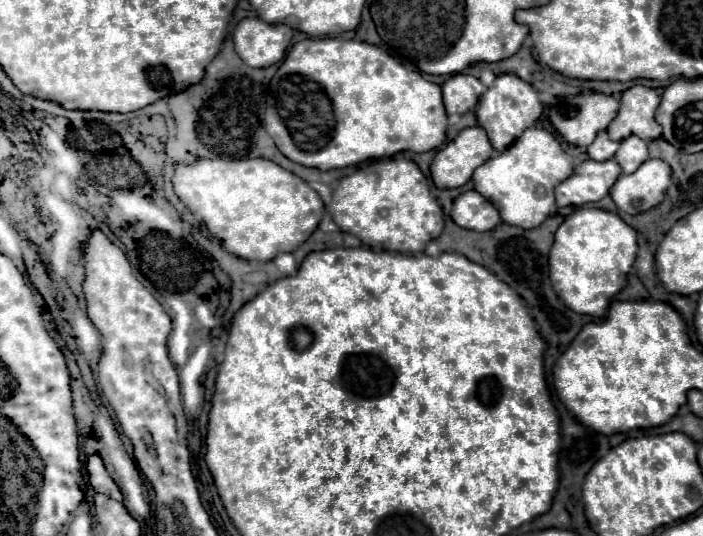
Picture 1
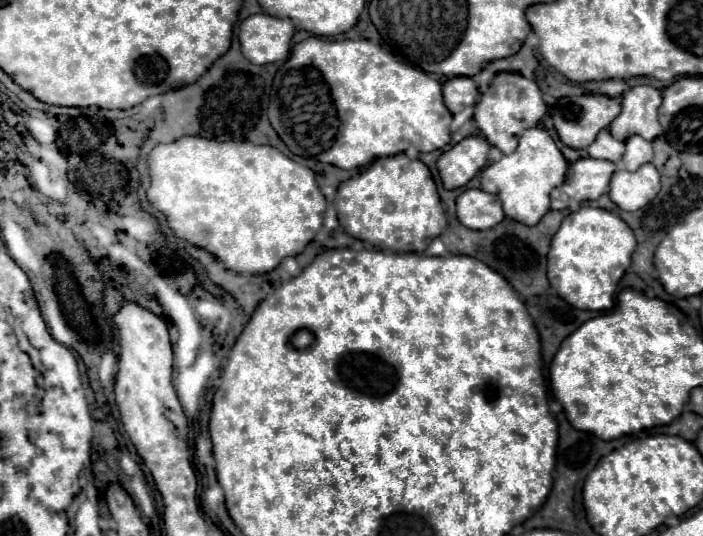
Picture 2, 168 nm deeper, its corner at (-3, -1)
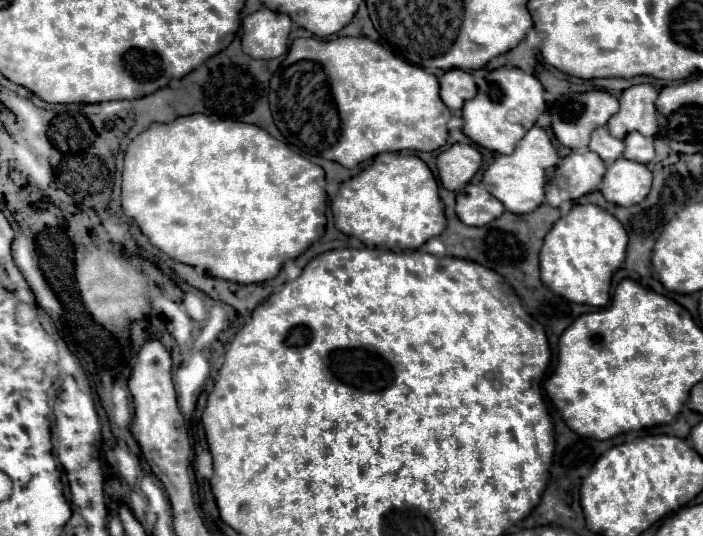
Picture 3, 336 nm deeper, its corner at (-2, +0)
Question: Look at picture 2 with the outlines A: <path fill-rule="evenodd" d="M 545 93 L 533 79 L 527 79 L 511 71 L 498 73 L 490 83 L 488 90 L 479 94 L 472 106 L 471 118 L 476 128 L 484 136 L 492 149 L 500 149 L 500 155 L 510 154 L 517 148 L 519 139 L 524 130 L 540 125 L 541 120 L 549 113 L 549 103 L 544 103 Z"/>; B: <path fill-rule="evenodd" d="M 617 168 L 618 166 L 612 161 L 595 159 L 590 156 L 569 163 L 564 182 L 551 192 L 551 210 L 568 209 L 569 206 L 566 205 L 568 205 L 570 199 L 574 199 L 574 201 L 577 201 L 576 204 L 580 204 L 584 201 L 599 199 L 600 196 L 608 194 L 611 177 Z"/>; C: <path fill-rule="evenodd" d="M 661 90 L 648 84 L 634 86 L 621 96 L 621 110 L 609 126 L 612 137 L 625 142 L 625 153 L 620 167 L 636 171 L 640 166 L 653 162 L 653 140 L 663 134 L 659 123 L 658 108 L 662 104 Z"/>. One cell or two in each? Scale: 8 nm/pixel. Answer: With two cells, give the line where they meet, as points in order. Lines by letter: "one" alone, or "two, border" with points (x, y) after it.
A: one
B: one
C: two, border (625, 142), (632, 134), (639, 134), (652, 142)

